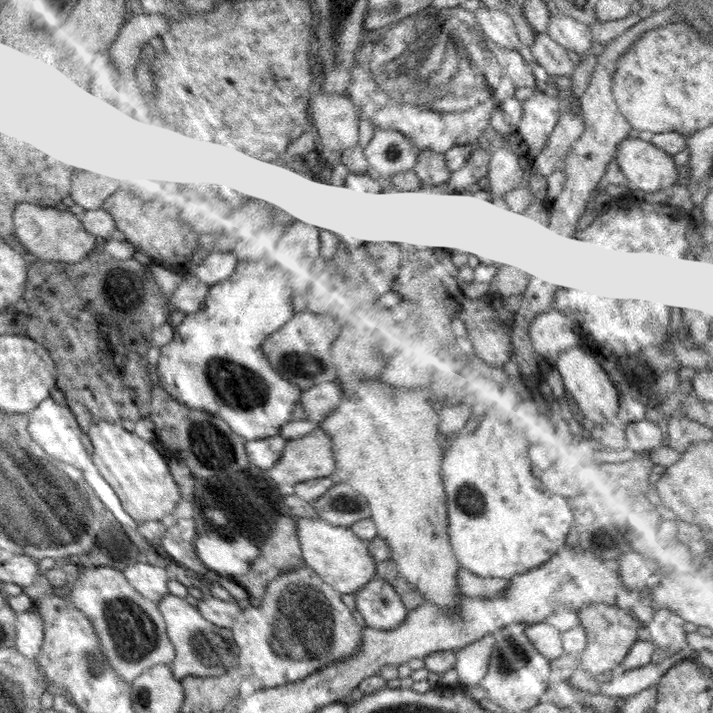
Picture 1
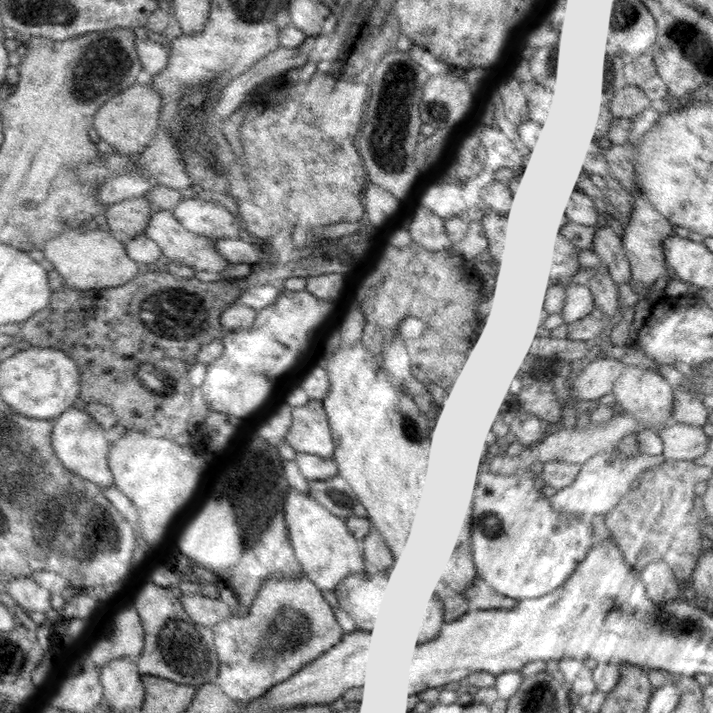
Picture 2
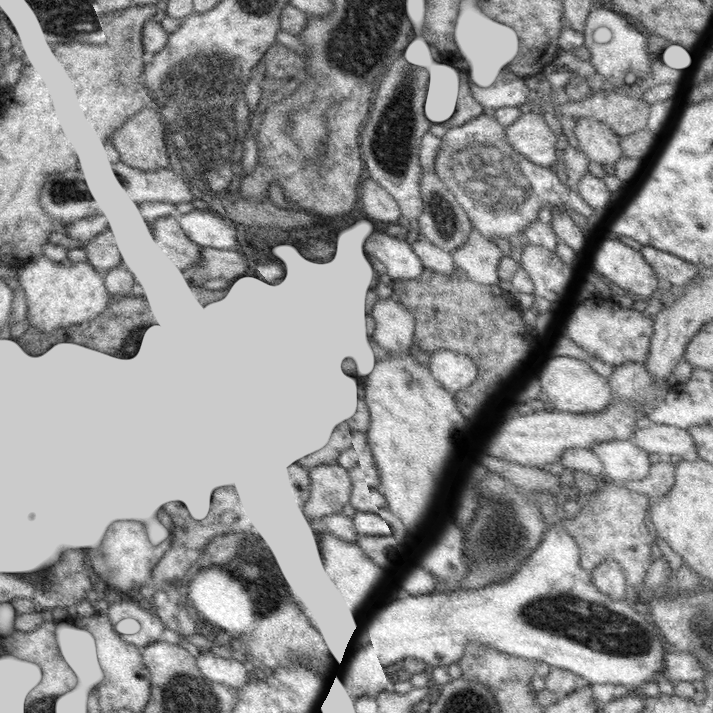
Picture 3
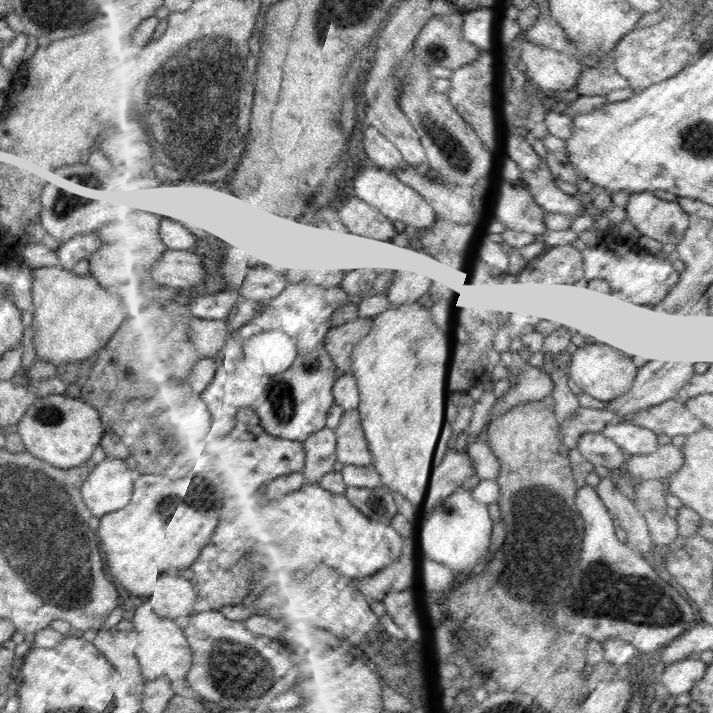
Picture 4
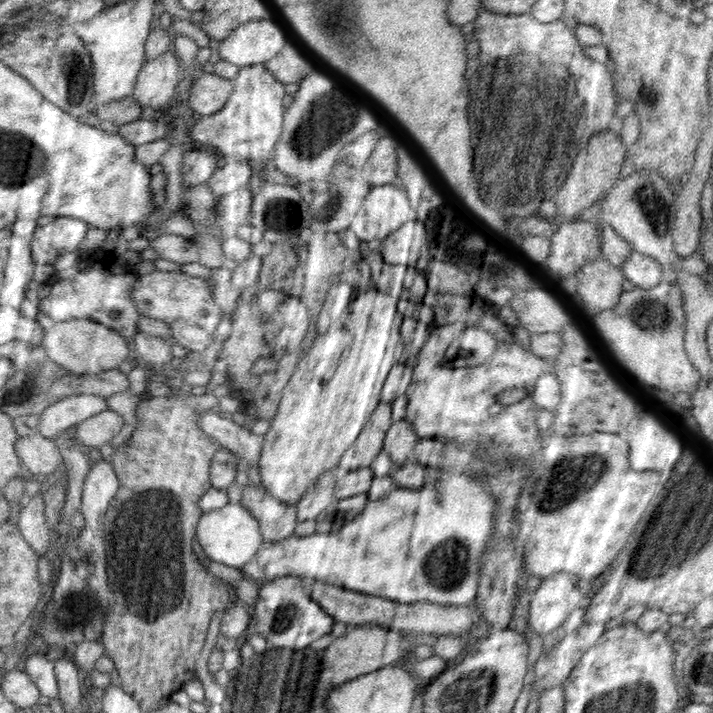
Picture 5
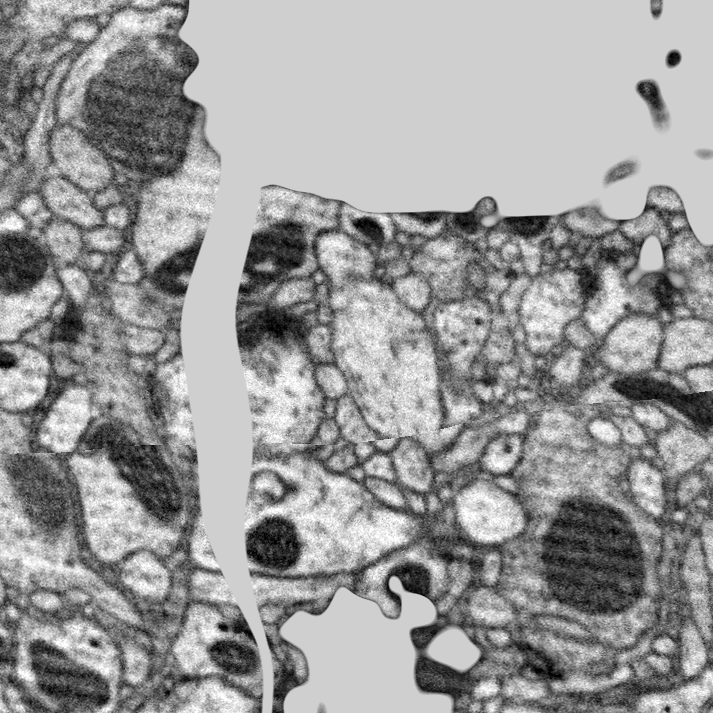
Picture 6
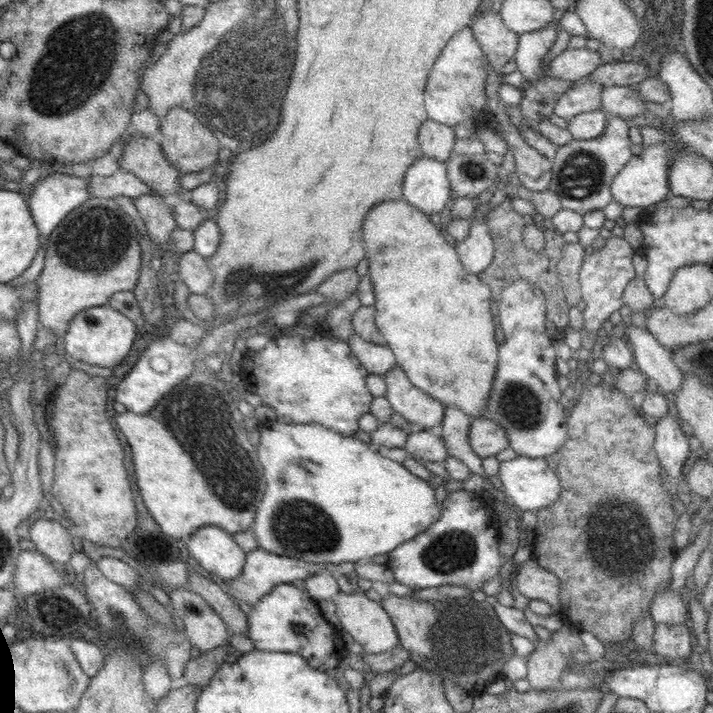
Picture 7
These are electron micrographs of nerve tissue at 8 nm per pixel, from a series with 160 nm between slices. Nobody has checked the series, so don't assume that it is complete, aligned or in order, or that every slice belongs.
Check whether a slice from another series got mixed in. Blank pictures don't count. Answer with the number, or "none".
none

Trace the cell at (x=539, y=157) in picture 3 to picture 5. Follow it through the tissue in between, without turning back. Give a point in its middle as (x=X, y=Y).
(x=209, y=92)

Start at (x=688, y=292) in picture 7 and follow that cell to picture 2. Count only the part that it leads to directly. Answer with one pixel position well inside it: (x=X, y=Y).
(x=642, y=391)

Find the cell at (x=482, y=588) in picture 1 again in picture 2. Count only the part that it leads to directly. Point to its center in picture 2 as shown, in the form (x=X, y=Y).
(x=485, y=598)

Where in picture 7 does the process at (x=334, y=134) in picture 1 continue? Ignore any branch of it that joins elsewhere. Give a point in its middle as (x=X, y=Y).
(x=437, y=142)

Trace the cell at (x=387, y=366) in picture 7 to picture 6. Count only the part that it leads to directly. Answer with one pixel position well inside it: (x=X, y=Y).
(x=331, y=381)

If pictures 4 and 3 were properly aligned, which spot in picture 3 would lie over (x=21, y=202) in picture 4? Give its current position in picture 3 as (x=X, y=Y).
(x=12, y=192)

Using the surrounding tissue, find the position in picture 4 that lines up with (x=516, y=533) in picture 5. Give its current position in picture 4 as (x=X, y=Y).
(x=217, y=535)

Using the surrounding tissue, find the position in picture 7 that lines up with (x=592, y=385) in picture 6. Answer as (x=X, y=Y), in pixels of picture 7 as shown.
(x=648, y=356)

